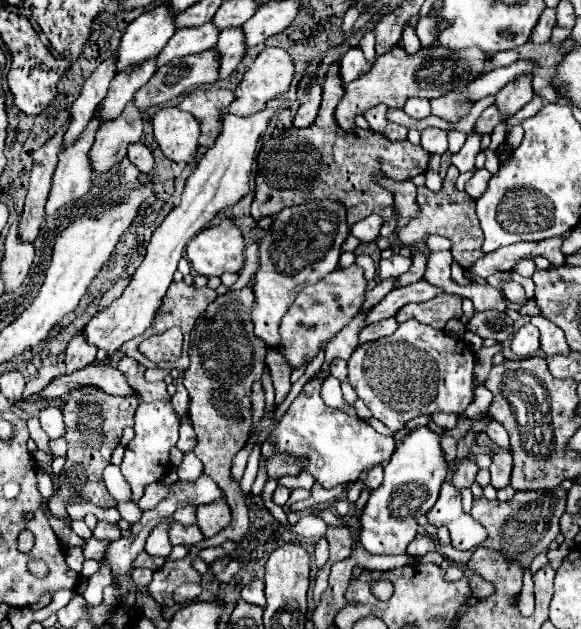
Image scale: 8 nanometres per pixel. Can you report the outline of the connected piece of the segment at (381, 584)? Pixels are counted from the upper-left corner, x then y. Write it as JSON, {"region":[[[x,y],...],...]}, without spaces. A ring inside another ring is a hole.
{"region":[[[381,579],[371,583],[372,593],[380,600],[388,600],[393,593],[393,585],[388,580]]]}

